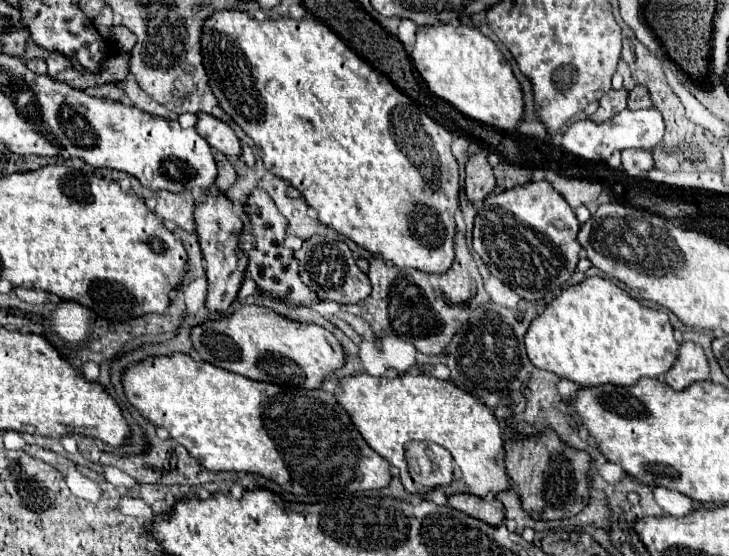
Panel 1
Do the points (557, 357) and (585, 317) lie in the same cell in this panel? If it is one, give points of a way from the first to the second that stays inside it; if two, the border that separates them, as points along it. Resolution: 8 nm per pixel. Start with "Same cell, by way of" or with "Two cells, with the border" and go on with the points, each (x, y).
Same cell, by way of (569, 337)

